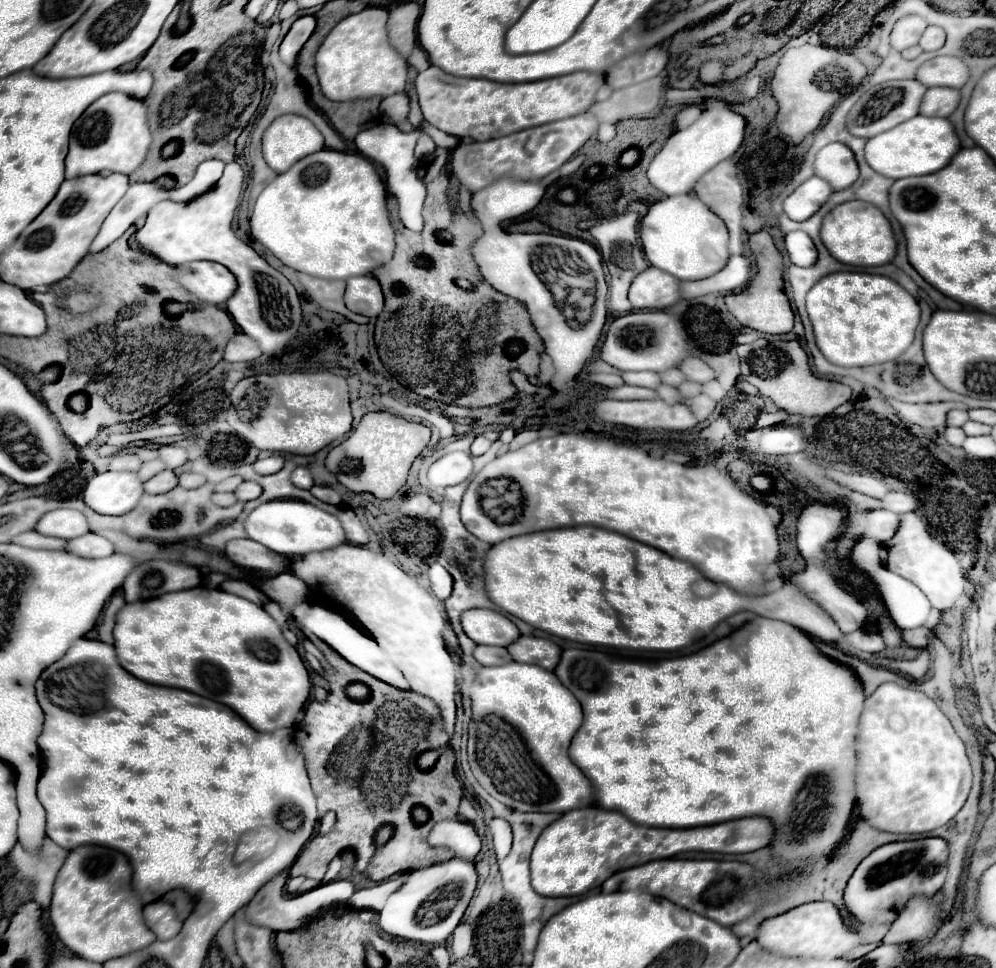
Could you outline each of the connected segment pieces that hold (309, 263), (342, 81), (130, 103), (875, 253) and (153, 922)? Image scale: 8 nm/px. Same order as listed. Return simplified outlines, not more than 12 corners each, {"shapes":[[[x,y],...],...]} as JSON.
{"shapes":[[[323,148],[259,194],[251,236],[297,272],[395,250],[365,156]],[[387,10],[343,18],[315,54],[338,101],[405,90]],[[121,92],[73,124],[65,178],[131,174],[151,144],[147,108]],[[869,202],[835,206],[825,248],[849,266],[883,266],[897,242]],[[173,904],[145,906],[145,924],[157,940],[175,938],[183,926]]]}

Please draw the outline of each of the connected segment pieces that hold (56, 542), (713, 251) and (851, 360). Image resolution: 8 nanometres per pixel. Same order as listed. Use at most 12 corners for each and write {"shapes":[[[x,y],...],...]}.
{"shapes":[[[23,532],[11,542],[25,548],[63,550],[65,540]],[[689,194],[655,202],[647,260],[679,280],[729,260],[725,222]],[[867,272],[807,294],[819,350],[837,366],[899,358],[917,300]]]}

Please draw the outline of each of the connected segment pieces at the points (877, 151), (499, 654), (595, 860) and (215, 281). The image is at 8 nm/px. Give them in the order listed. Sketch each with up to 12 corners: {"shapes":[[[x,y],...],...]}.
{"shapes":[[[913,116],[867,140],[887,178],[933,174],[959,152],[947,118]],[[477,646],[475,660],[483,666],[511,662],[507,648]],[[603,808],[569,810],[539,836],[531,884],[579,896],[605,876]],[[217,262],[175,266],[177,282],[205,304],[225,306],[235,276]]]}

